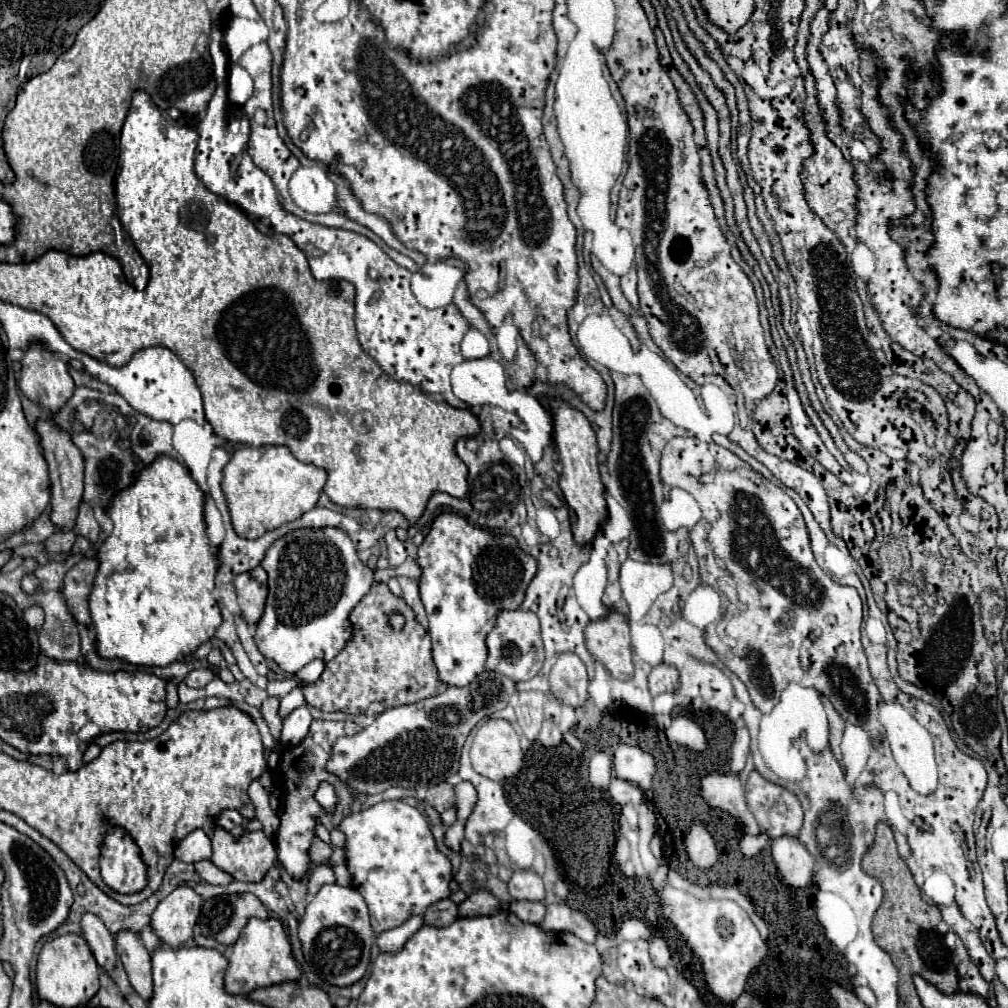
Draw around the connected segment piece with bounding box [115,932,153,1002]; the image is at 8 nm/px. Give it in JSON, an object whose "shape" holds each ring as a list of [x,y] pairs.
{"shape":[[[121,932],[121,936],[115,936],[115,946],[127,970],[131,986],[145,1002],[149,1002],[153,996],[151,956],[145,950],[143,942],[139,940],[139,936],[133,936],[133,932]]]}

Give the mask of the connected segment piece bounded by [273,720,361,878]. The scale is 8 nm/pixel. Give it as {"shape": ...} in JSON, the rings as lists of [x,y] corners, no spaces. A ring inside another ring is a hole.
{"shape":[[[313,720],[307,738],[299,746],[287,748],[281,756],[279,768],[273,770],[277,788],[281,788],[285,792],[285,804],[283,804],[283,812],[281,812],[281,828],[279,828],[279,834],[275,836],[275,848],[277,848],[277,858],[281,860],[281,864],[293,878],[303,878],[307,874],[307,870],[311,868],[307,850],[309,850],[311,838],[315,836],[315,818],[319,818],[329,830],[333,830],[349,814],[349,806],[353,802],[353,790],[345,788],[345,784],[341,784],[341,780],[337,780],[335,776],[329,776],[325,772],[325,760],[329,758],[329,748],[333,746],[333,740],[337,736],[351,736],[353,732],[359,732],[359,730],[361,728],[353,722]],[[321,782],[329,782],[335,788],[337,804],[335,804],[333,812],[327,812],[315,800],[315,792]]]}

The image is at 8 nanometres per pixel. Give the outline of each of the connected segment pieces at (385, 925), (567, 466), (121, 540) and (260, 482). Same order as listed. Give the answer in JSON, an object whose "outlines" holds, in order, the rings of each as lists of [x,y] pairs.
{"outlines":[[[[391,800],[391,802],[379,802],[371,808],[365,808],[357,814],[347,816],[341,824],[339,830],[345,834],[345,862],[347,870],[351,874],[353,886],[361,892],[365,902],[369,904],[371,912],[371,926],[375,936],[403,924],[407,918],[413,914],[423,916],[425,910],[443,898],[449,898],[449,882],[453,878],[451,874],[451,860],[437,850],[435,838],[429,830],[427,818],[413,806],[401,802],[401,800]]],[[[553,400],[549,404],[549,410],[553,412],[555,444],[557,444],[557,452],[559,452],[561,466],[563,466],[559,486],[563,490],[565,502],[569,506],[573,538],[575,538],[577,546],[589,546],[591,540],[595,540],[597,532],[601,530],[601,526],[605,524],[605,518],[607,518],[605,486],[599,476],[599,462],[597,462],[599,448],[597,448],[595,432],[591,428],[589,420],[585,420],[585,416],[581,416],[581,412],[573,412],[573,408],[569,408],[569,404],[565,404],[563,400]]],[[[161,456],[161,460],[155,460],[151,466],[147,466],[143,472],[137,474],[137,480],[133,486],[129,486],[125,492],[121,492],[121,496],[117,496],[117,500],[113,500],[111,508],[109,508],[109,516],[115,524],[113,532],[105,538],[105,542],[99,546],[99,572],[89,596],[89,608],[91,608],[91,618],[93,618],[93,626],[97,632],[97,650],[99,656],[103,658],[119,658],[119,660],[127,660],[135,666],[169,666],[171,662],[181,662],[187,656],[191,656],[203,642],[211,640],[215,630],[221,624],[221,612],[217,602],[213,600],[211,592],[215,588],[215,574],[217,574],[217,556],[211,554],[209,550],[209,540],[205,534],[205,522],[203,522],[203,492],[199,490],[197,482],[191,478],[191,474],[187,472],[185,466],[181,466],[177,460],[169,458],[169,456]]],[[[245,446],[235,450],[223,468],[221,490],[225,494],[235,532],[243,538],[257,538],[309,512],[317,504],[325,482],[325,470],[299,462],[287,446]]]]}

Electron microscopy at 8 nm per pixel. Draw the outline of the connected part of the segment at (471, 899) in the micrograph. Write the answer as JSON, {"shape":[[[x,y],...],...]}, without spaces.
{"shape":[[[477,890],[471,896],[467,896],[465,902],[459,904],[459,914],[461,916],[483,916],[483,914],[493,914],[499,912],[499,900],[491,896],[485,890]]]}

